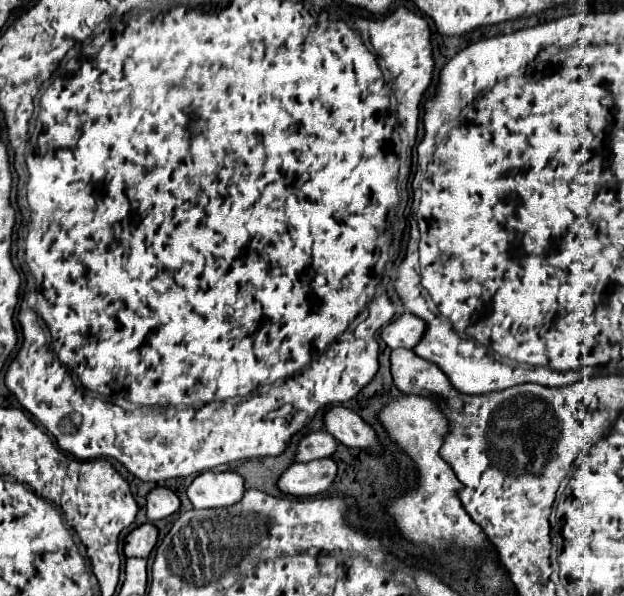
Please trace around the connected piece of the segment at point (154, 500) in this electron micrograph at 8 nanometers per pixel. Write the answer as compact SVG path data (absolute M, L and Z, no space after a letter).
M155 487L147 495L147 519L159 521L173 515L179 509L179 497L167 487Z

